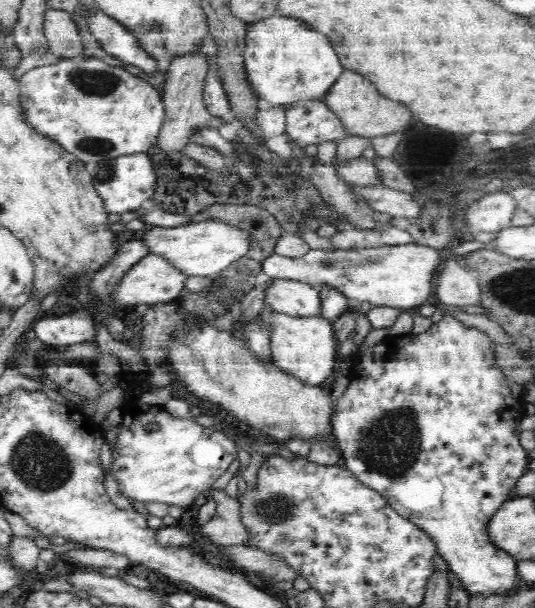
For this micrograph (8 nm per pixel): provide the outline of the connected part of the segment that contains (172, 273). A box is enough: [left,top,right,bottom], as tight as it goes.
[116,253,191,307]

